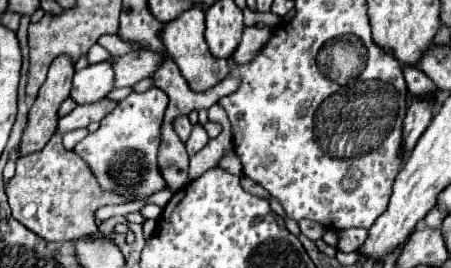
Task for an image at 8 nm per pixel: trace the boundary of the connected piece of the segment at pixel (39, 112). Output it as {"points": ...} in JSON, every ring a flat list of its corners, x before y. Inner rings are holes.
{"points":[[59,56,53,60,47,80,43,82,37,94,37,100,29,110,27,128,23,132,21,146,19,146,21,156,39,152,49,142,49,138,55,134,57,110,71,92,73,74,75,74,73,62,69,56]]}

